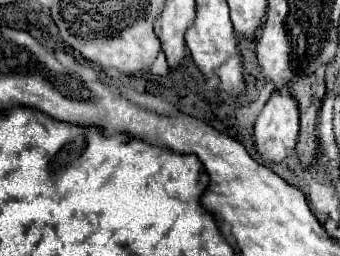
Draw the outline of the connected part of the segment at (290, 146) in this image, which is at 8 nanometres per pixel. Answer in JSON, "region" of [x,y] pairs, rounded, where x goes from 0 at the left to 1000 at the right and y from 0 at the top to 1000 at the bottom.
{"region":[[[818,352],[776,406],[747,484],[753,586],[788,633],[835,633],[876,563],[882,430],[853,352]]]}

